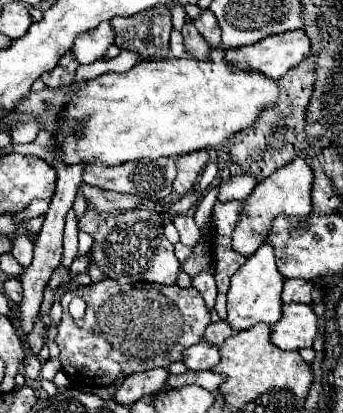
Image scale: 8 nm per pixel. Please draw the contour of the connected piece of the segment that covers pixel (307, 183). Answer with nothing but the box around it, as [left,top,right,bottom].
[232,158,314,256]

